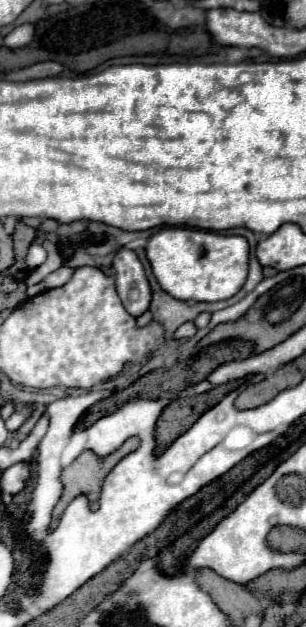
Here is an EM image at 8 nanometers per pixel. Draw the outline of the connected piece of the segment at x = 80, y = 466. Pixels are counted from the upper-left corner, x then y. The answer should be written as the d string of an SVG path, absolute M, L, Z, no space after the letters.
M132 436L128 438L118 450L114 450L112 454L100 458L94 452L86 450L82 452L64 472L62 472L62 482L64 482L64 494L60 498L60 502L54 508L52 514L52 524L50 528L58 526L58 520L62 516L62 512L66 510L66 506L78 496L78 494L88 494L90 498L90 508L96 510L98 508L98 498L100 498L100 490L102 490L102 482L108 476L108 472L130 452L134 452L140 444L140 438Z

